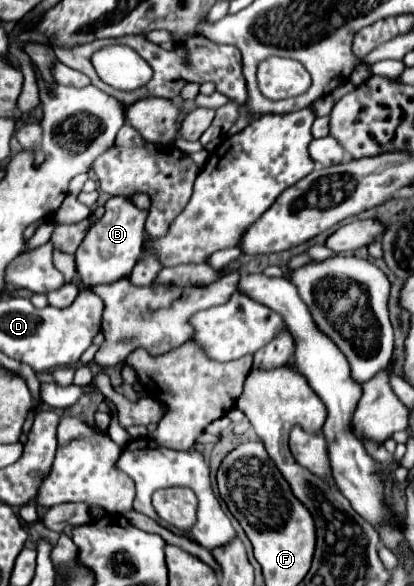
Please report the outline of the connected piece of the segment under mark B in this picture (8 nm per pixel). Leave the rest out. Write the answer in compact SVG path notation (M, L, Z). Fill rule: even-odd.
M113 196L105 204L105 216L91 226L85 240L81 242L81 246L75 252L77 272L81 274L83 284L87 284L87 286L107 284L107 282L127 278L131 274L133 266L137 264L137 260L141 258L141 252L143 252L145 220L147 220L147 210L137 208L125 196Z

